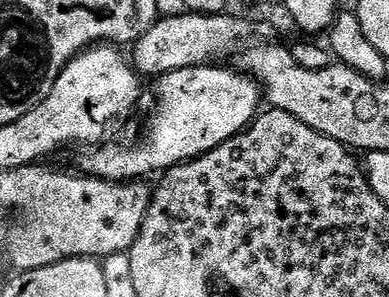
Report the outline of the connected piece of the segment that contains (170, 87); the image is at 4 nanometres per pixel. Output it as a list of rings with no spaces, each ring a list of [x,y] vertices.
[[[204,66],[201,68],[186,68],[185,70],[173,70],[169,74],[158,77],[155,88],[155,113],[151,116],[151,125],[147,133],[136,144],[111,144],[92,147],[79,164],[88,176],[95,176],[99,180],[117,180],[120,182],[135,182],[140,178],[151,178],[156,174],[162,174],[168,168],[176,168],[179,164],[186,164],[188,160],[196,160],[209,150],[221,146],[229,138],[242,132],[256,116],[260,115],[259,100],[261,104],[261,89],[256,80],[242,71],[231,68],[219,68],[223,66]]]

